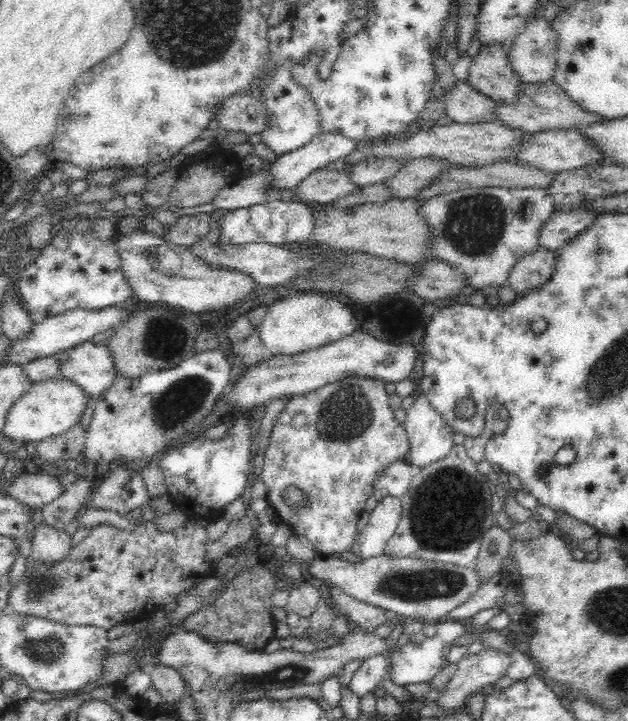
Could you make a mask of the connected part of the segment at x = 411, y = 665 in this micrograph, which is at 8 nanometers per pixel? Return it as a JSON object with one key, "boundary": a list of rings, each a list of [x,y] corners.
{"boundary":[[[446,619],[437,624],[437,633],[434,638],[426,638],[420,644],[412,642],[401,643],[390,662],[392,669],[390,672],[391,680],[397,686],[404,684],[424,684],[428,683],[444,667],[444,654],[446,649],[455,643],[467,642],[472,638],[472,632],[466,631],[466,628],[452,619]]]}

